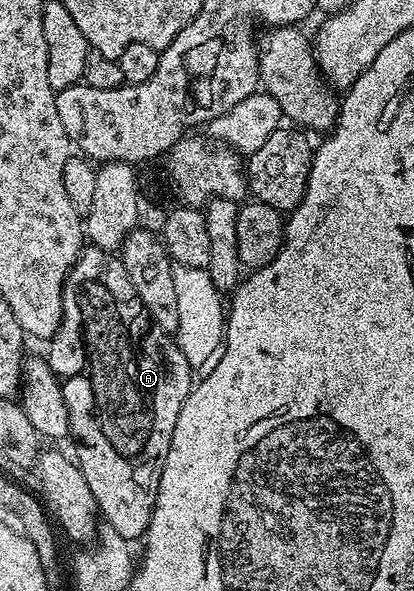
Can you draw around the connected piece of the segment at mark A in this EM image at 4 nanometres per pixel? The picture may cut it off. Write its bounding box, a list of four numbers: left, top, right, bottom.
[46,245,194,544]

